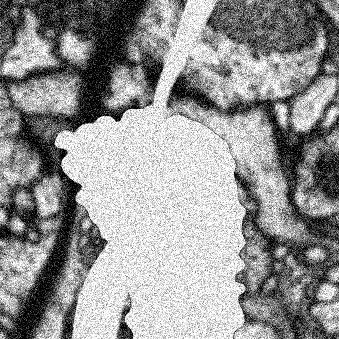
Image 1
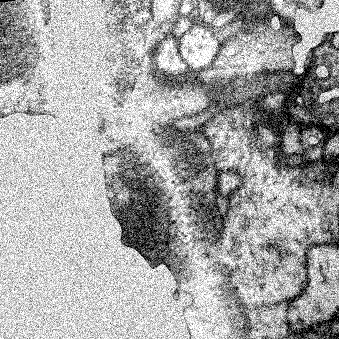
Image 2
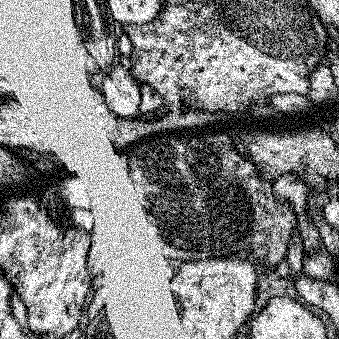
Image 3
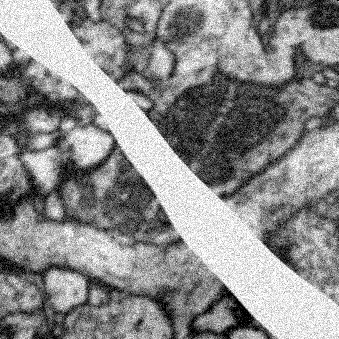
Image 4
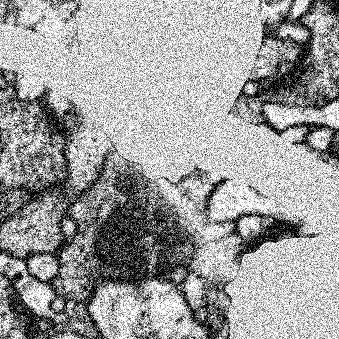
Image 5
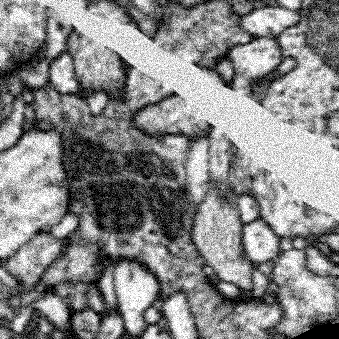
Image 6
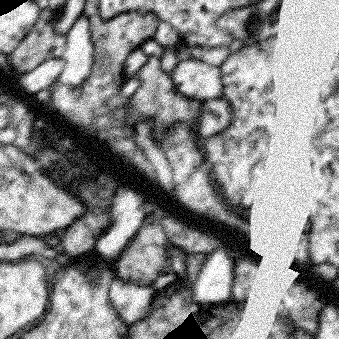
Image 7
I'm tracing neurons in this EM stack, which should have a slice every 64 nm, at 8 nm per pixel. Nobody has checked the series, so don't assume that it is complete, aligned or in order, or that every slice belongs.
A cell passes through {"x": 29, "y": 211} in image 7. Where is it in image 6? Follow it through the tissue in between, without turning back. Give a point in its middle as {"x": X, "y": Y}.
{"x": 22, "y": 188}

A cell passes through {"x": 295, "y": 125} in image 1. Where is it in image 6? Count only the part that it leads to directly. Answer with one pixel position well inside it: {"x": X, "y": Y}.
{"x": 262, "y": 23}

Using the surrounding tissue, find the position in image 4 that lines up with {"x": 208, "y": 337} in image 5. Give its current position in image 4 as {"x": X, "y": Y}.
{"x": 162, "y": 31}

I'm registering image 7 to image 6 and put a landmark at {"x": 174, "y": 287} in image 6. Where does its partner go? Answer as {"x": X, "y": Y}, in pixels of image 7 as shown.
{"x": 78, "y": 101}

